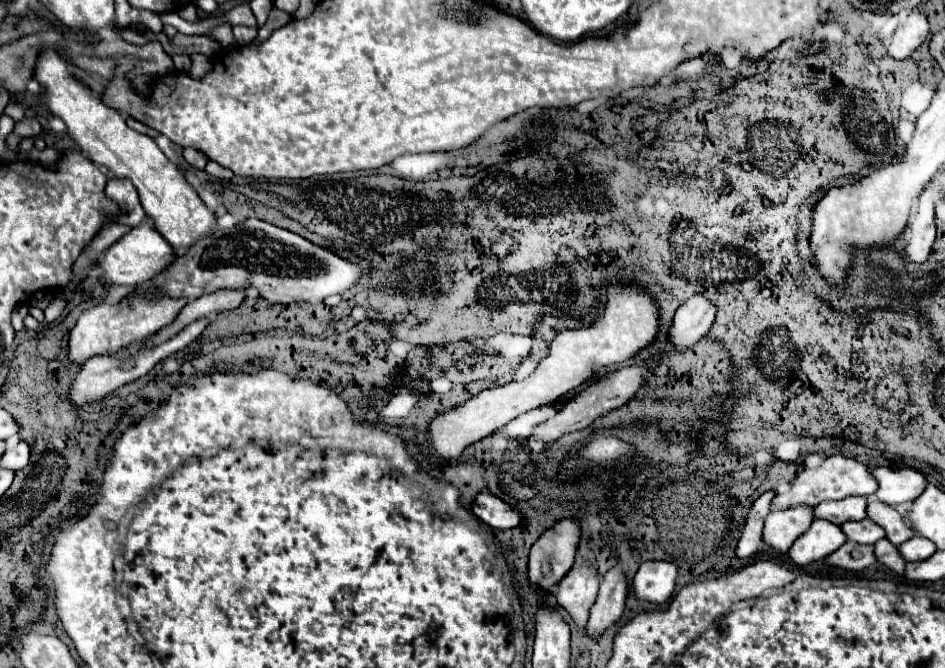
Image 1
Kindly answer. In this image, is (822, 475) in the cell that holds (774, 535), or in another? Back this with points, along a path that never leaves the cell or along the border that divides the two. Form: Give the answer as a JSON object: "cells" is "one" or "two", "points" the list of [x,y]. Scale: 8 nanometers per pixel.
{"cells":"two","points":[[772,509],[792,508],[799,504],[806,504],[807,506],[815,507]]}

